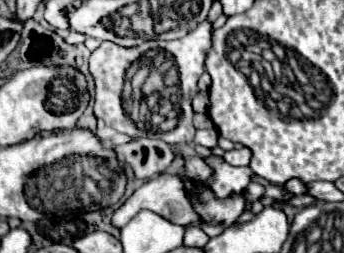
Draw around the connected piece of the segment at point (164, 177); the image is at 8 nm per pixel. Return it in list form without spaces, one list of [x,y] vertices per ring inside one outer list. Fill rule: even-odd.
[[[159,174],[157,178],[151,178],[141,188],[137,188],[127,198],[127,202],[113,212],[111,224],[115,228],[123,228],[139,210],[151,210],[179,226],[203,222],[185,196],[183,182],[179,182],[177,176],[169,174]]]

